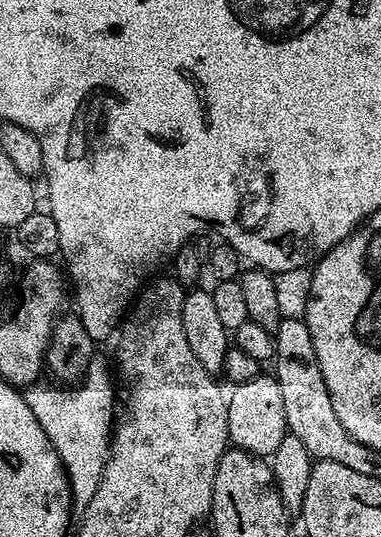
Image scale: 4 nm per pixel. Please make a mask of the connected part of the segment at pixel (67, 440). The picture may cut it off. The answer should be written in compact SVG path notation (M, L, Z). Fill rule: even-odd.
M95 358L88 366L85 378L77 386L42 383L29 385L24 395L28 406L32 406L32 414L36 414L36 422L44 426L44 434L48 434L48 442L52 442L64 466L70 483L73 507L82 510L88 502L92 502L92 494L100 490L100 478L110 456L112 421L115 419L114 390L110 386L110 372L102 358Z

